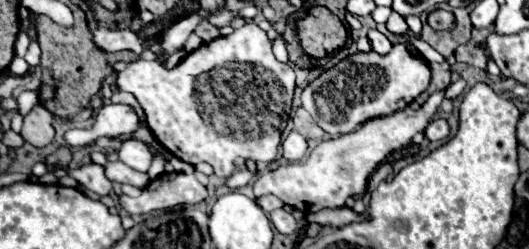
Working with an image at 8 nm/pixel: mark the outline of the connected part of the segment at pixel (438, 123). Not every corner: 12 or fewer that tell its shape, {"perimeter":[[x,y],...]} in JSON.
{"perimeter":[[446,119],[430,121],[424,135],[430,141],[446,139],[450,127]]}

